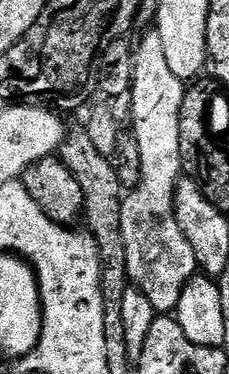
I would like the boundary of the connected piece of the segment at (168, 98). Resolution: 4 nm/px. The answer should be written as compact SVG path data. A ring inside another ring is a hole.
M149 31L149 36L135 49L136 73L132 79L132 120L136 123L134 135L138 142L138 154L142 154L141 184L125 195L122 206L122 239L126 241L126 266L128 279L150 298L150 306L158 314L175 313L182 292L197 275L198 265L194 258L194 250L190 242L186 242L186 234L176 221L176 185L182 179L180 162L180 111L186 91L185 81L177 78L166 63L166 53L162 50L162 38L156 31Z

